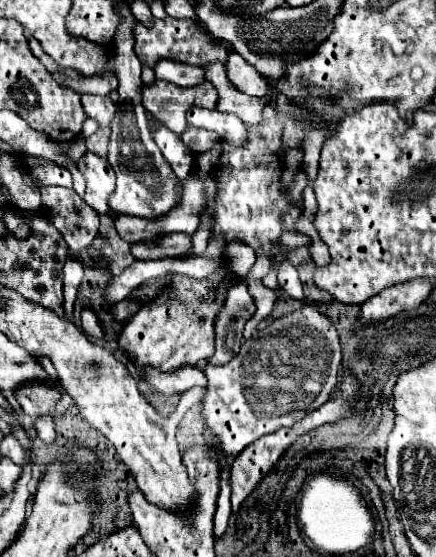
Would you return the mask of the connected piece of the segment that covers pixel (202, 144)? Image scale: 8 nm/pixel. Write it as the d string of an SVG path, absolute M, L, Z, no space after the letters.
M187 125L185 133L183 133L183 143L189 143L189 149L193 153L205 153L209 151L215 141L219 141L219 135L215 131L207 131L207 129L199 129L193 125Z

